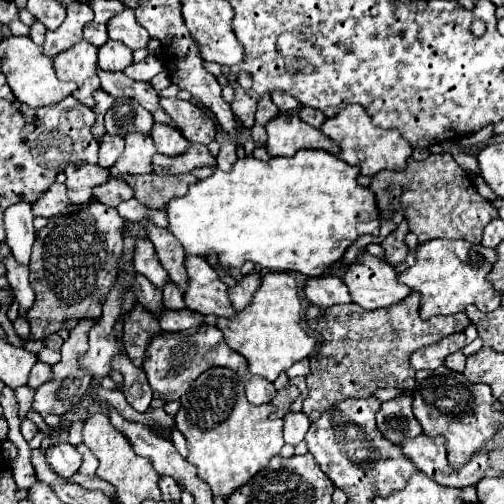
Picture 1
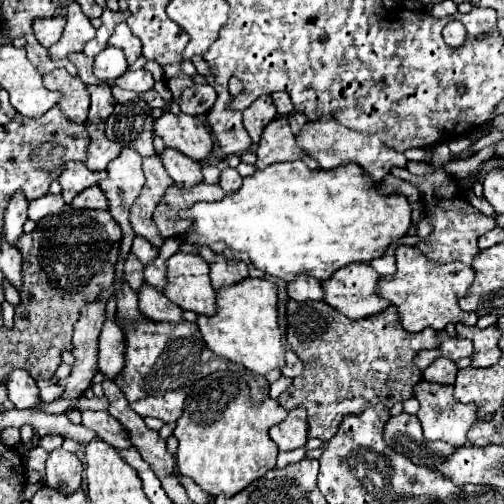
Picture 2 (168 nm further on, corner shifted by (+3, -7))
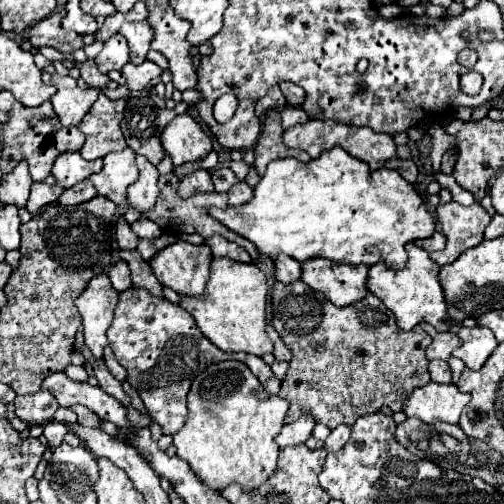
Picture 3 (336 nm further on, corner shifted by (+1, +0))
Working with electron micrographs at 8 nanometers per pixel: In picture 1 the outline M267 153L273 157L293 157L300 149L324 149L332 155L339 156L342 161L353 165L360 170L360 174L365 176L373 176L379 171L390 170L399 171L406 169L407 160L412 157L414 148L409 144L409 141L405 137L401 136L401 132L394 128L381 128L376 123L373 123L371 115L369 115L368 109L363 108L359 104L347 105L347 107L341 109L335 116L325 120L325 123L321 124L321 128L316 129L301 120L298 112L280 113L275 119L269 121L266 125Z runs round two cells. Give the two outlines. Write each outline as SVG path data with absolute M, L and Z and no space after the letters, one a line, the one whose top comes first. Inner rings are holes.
M359 104L347 105L341 109L335 116L325 120L321 124L321 131L329 138L336 141L341 152L339 158L349 165L353 165L360 170L360 174L373 176L379 171L390 170L399 171L406 169L407 160L412 157L414 148L409 144L401 132L394 128L381 128L373 123L368 109Z
M298 112L280 113L266 125L267 153L273 157L293 157L300 149L324 149L332 155L341 152L336 141L301 120Z

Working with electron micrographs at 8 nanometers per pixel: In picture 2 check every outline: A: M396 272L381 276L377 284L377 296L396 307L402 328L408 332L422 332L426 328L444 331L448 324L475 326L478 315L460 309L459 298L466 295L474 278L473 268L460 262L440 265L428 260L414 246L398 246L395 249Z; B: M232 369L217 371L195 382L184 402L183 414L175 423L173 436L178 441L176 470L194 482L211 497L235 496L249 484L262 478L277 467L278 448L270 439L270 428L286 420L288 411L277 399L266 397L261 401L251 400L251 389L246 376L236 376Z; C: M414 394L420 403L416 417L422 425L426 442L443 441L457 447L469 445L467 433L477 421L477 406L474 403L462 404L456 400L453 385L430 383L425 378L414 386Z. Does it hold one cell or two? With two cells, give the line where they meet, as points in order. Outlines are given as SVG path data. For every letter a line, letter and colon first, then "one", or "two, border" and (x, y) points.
A: one
B: one
C: one

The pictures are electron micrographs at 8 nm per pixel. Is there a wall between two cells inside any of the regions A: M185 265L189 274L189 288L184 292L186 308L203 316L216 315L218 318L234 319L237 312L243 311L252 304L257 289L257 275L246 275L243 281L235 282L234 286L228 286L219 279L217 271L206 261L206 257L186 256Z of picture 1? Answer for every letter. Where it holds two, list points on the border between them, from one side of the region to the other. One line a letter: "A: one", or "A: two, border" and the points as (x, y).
A: two, border (228, 286), (228, 297), (232, 306), (238, 311)

